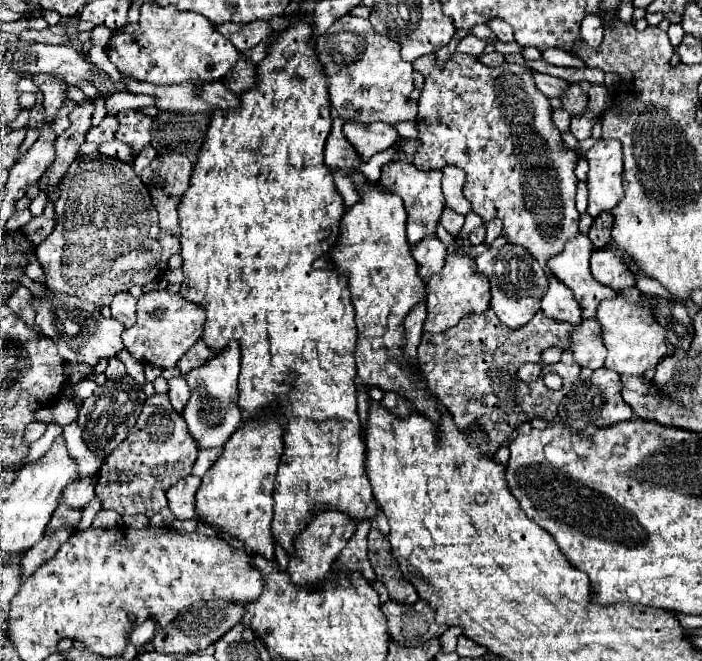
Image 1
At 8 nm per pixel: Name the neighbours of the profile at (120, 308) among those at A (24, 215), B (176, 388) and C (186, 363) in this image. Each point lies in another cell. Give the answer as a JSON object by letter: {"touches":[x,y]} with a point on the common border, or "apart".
{"A":"apart","B":"apart","C":"apart"}

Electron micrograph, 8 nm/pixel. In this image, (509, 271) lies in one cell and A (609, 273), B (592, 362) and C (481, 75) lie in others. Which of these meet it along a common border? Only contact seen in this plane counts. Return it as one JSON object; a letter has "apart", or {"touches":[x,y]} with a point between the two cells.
{"A":"apart","B":"apart","C":{"touches":[539,264]}}

